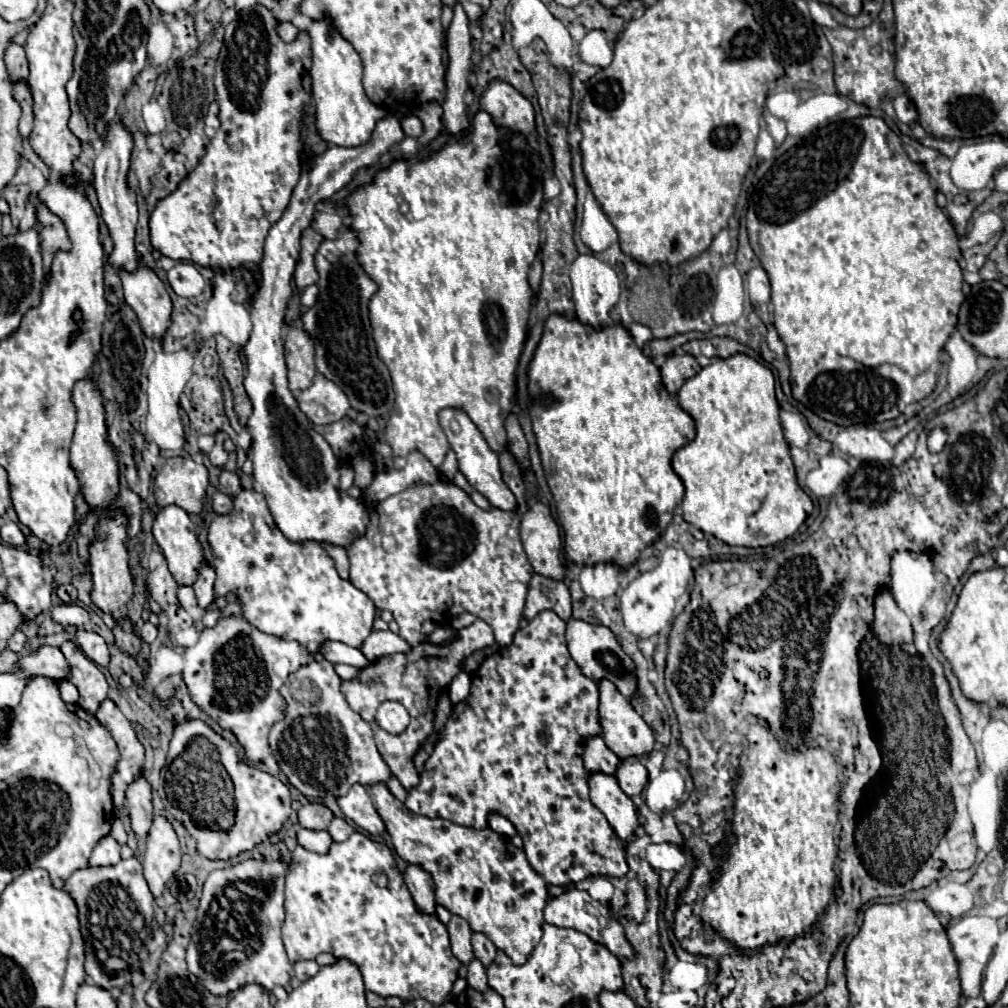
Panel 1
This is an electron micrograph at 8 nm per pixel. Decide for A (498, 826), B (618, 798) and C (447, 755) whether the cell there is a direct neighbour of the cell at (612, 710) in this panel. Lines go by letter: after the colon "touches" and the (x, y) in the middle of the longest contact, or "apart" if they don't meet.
A: apart
B: apart
C: touches (597, 709)

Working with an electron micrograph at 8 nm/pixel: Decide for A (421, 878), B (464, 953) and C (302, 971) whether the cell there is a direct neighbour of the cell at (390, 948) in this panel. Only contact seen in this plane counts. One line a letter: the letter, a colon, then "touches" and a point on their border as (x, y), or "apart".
A: touches (413, 900)
B: touches (451, 948)
C: touches (303, 960)

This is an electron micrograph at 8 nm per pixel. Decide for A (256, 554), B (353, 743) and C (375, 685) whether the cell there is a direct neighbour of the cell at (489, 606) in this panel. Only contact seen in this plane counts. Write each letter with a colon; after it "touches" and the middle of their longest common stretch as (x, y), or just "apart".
A: touches (364, 593)
B: apart
C: touches (491, 629)

